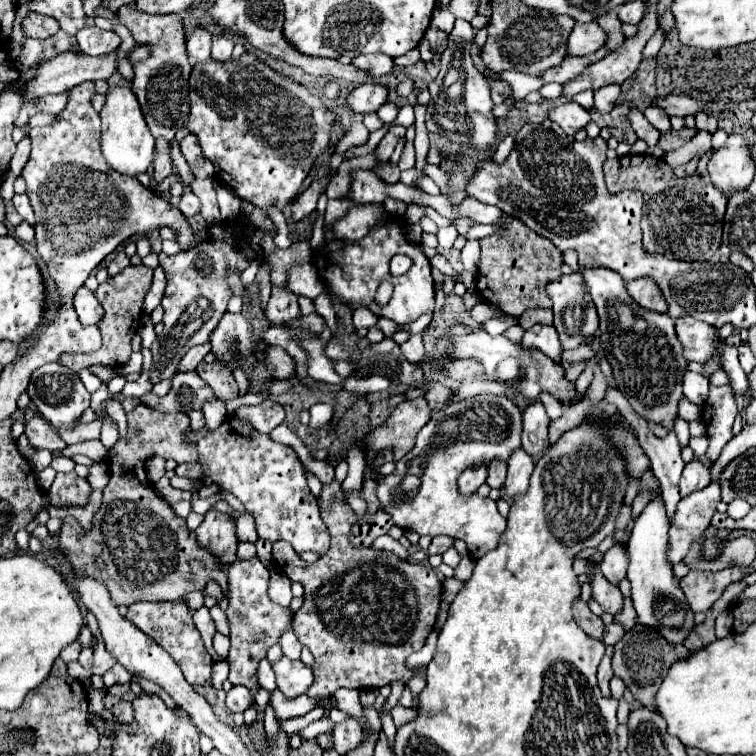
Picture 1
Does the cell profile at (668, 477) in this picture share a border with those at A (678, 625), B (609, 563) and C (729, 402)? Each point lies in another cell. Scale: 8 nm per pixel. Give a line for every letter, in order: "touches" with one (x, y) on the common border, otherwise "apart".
A: touches (664, 506)
B: apart
C: apart

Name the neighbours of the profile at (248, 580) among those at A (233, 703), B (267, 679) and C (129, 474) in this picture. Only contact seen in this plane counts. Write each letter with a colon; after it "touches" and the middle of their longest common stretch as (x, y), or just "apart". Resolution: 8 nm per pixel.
A: touches (243, 686)
B: touches (257, 670)
C: touches (227, 579)

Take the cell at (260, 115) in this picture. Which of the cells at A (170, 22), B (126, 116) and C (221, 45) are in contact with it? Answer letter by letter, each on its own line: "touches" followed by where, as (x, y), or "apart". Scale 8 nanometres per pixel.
A: touches (189, 95)
B: apart
C: touches (219, 59)

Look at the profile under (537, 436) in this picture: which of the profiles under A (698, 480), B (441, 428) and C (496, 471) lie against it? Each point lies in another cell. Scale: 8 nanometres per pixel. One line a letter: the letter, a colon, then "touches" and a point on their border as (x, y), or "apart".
A: apart
B: touches (521, 429)
C: apart

